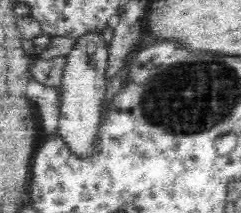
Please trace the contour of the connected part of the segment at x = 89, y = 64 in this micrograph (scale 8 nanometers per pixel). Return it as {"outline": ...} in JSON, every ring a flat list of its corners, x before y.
{"outline":[[97,25,95,29,87,29,81,36,77,36,71,50,65,55,60,89,60,117,58,118,58,131,75,152,91,152,91,142,95,138,95,130,99,126,99,108,101,100,105,97,105,85,108,82,107,69,109,58,109,42,103,38,103,30,108,25]]}

